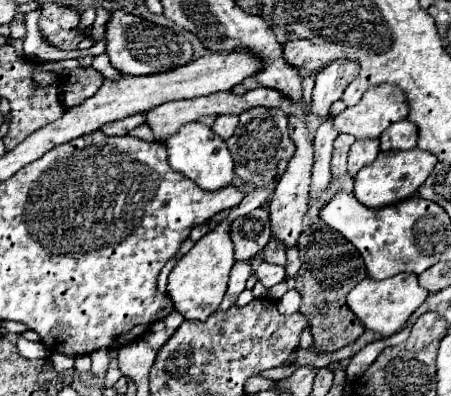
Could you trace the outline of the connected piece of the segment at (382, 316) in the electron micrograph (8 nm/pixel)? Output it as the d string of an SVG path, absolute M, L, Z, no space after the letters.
M402 272L402 274L396 274L396 276L380 280L380 282L370 280L370 278L362 280L356 288L352 288L348 292L346 304L356 314L356 318L362 322L364 328L368 328L380 336L392 336L404 326L404 322L420 306L420 302L424 302L424 296L428 296L428 292L424 292L424 288L418 284L416 276Z

